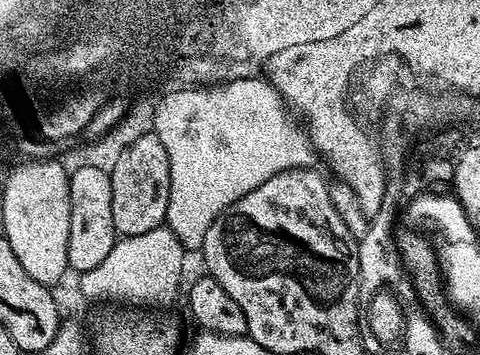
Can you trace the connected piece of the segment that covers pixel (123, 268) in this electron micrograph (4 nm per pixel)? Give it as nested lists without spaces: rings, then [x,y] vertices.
[[[167,226],[144,234],[119,237],[101,265],[81,273],[82,291],[88,300],[116,300],[164,306],[172,301],[182,280],[186,251]]]

